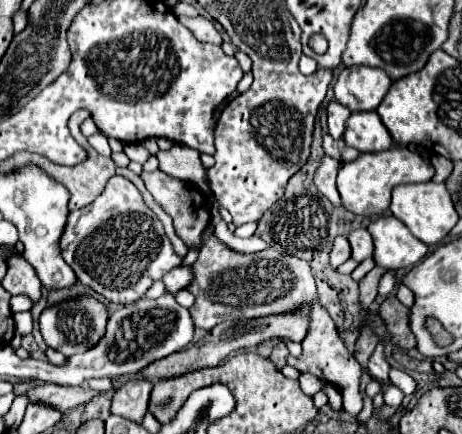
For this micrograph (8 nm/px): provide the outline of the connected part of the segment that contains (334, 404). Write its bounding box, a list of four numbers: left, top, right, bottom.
[323,386,343,414]

